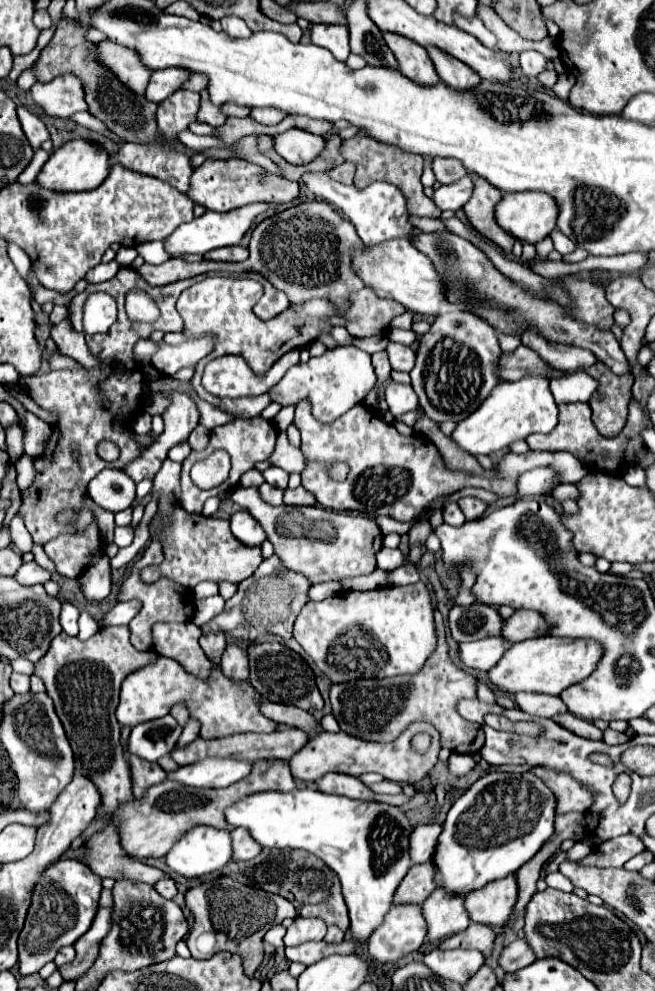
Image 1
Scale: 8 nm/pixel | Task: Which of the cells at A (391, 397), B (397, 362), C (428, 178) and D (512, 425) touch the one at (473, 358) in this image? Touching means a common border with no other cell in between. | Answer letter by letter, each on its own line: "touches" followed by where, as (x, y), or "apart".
A: touches (416, 396)
B: touches (415, 359)
C: apart
D: touches (481, 404)

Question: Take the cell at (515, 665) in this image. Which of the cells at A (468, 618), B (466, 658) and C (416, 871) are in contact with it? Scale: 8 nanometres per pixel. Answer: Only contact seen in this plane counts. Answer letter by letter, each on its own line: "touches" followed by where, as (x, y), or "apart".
A: apart
B: touches (500, 657)
C: apart

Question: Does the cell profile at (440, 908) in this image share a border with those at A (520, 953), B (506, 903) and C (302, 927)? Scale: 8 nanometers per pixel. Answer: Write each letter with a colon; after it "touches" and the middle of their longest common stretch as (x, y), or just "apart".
A: apart
B: touches (466, 909)
C: apart

